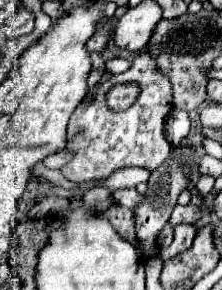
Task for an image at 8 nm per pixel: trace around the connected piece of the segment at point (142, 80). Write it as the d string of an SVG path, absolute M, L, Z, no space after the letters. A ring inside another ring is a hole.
M110 17L110 37L106 49L116 57L132 61L132 65L128 71L120 75L112 75L108 81L90 87L88 89L90 101L82 101L72 113L68 123L68 145L66 145L68 151L72 153L72 161L60 169L60 173L68 181L80 183L90 179L104 179L118 167L126 167L126 165L140 165L152 171L168 157L168 151L172 149L172 145L164 135L164 121L172 109L172 85L164 75L160 75L160 71L156 71L156 65L152 63L150 55L126 51L114 43L116 23L118 19ZM132 82L140 83L142 87L136 103L128 111L110 113L104 99L106 91L118 83Z

